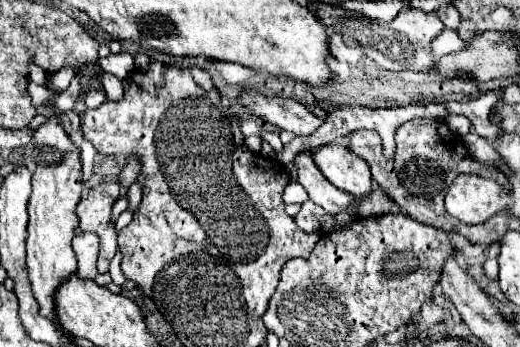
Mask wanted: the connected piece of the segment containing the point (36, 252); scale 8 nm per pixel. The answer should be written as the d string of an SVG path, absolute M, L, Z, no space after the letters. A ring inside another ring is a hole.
M49 117L41 127L35 129L33 145L51 145L51 147L61 149L61 151L67 153L67 157L65 157L61 163L57 163L57 165L37 165L37 167L35 167L35 171L33 171L33 191L31 191L31 195L29 195L29 225L27 225L27 231L29 231L29 237L27 237L27 269L29 269L29 281L31 281L31 287L33 287L33 295L35 295L37 303L39 303L39 307L41 307L41 315L49 315L49 319L53 319L53 323L57 323L57 327L59 327L59 321L57 321L57 317L55 317L55 297L53 297L53 295L57 293L57 285L61 285L63 279L67 279L67 277L71 277L73 273L77 273L77 255L75 255L71 243L73 243L73 237L75 237L75 229L79 227L79 223L77 223L77 211L75 211L75 209L77 209L77 203L79 203L81 191L83 191L83 183L81 183L81 159L79 159L77 147L71 143L69 135L63 131L63 127L59 125L59 121L57 121L55 117Z

